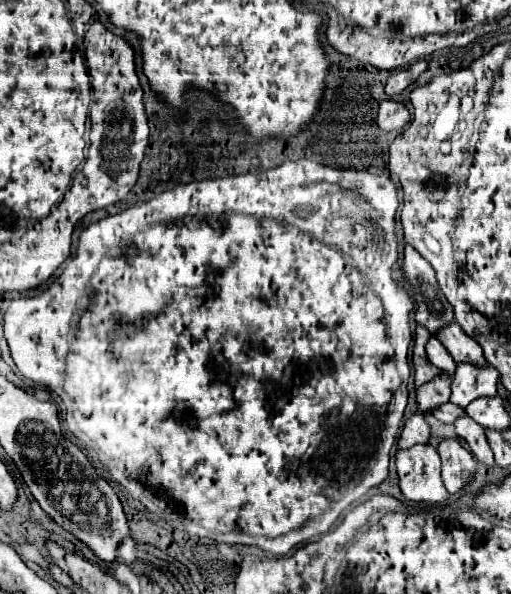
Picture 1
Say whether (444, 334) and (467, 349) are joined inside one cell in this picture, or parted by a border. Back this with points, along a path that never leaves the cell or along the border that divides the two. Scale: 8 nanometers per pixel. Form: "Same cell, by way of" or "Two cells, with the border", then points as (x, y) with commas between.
Same cell, by way of (461, 344)

